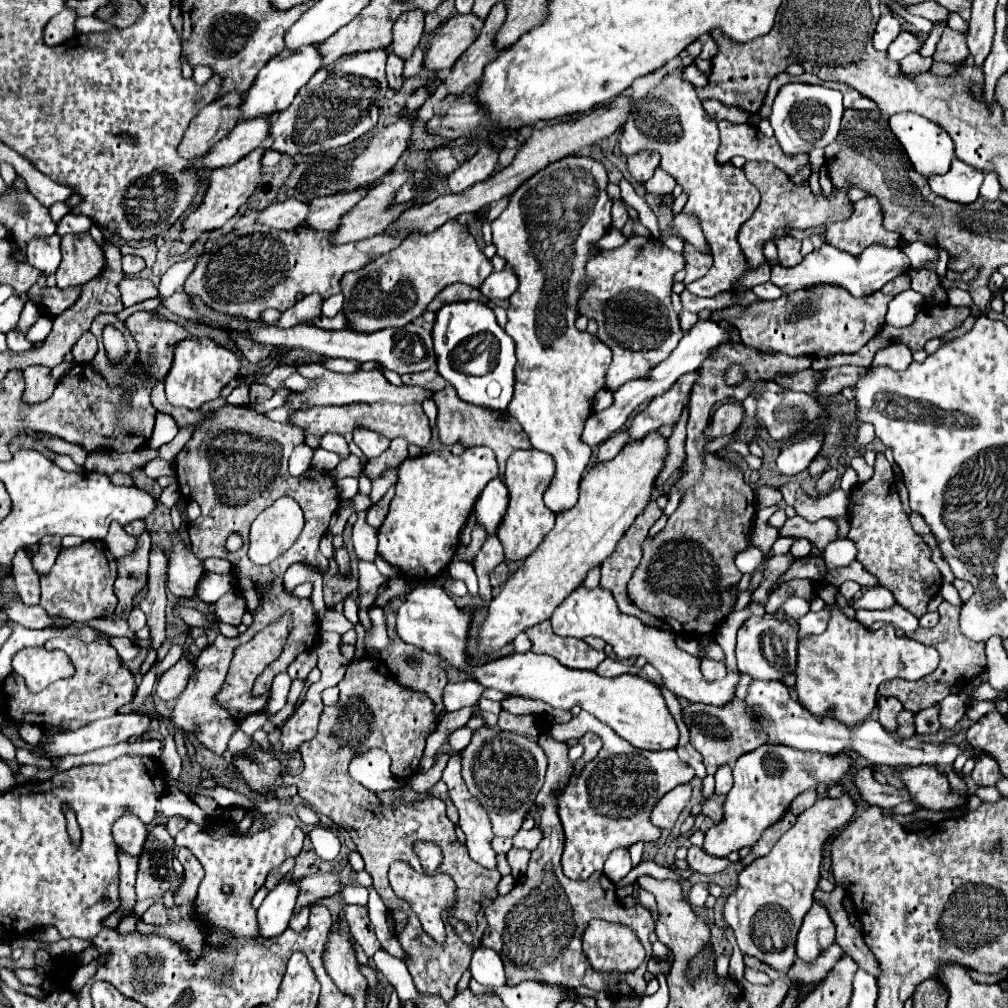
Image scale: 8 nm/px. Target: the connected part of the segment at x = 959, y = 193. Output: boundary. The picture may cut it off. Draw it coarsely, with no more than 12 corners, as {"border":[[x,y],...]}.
{"border":[[954,160],[942,176],[928,184],[952,202],[970,204],[978,198],[984,174]]}

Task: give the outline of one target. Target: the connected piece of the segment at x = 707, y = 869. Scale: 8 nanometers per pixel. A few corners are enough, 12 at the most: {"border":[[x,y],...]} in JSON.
{"border":[[690,846],[688,864],[694,872],[716,874],[732,862]]}

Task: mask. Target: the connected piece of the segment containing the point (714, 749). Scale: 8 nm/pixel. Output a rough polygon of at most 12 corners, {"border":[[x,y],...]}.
{"border":[[740,674],[724,706],[690,704],[690,744],[708,774],[769,742],[745,708]]}

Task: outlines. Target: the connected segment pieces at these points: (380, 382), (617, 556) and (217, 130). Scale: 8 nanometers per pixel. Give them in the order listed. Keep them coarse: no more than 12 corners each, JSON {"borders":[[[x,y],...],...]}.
{"borders":[[[320,364],[298,366],[318,380],[292,392],[294,408],[316,404],[422,404],[434,394],[394,386],[378,370],[336,374]],[[652,500],[602,564],[600,588],[624,614],[666,628],[630,604],[626,584],[642,560],[642,542],[662,510]],[[230,92],[190,122],[180,152],[204,156],[240,120],[246,92]]]}

